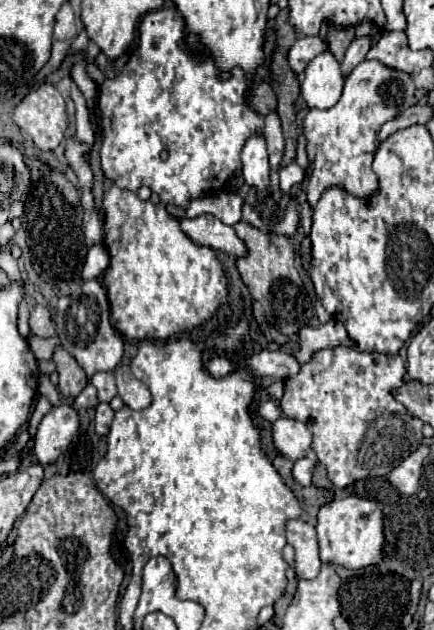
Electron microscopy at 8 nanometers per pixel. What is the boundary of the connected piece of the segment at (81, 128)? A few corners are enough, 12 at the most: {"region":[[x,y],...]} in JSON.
{"region":[[71,83],[77,107],[77,137],[93,147],[93,129],[83,93]]}

